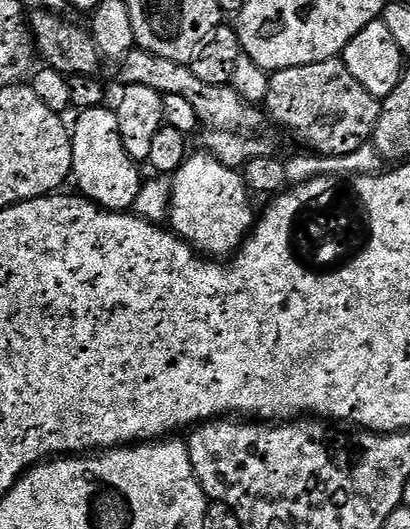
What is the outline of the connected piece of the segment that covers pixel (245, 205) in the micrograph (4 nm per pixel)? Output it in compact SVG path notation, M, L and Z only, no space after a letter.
M212 154L204 155L190 155L184 166L172 177L173 193L169 203L168 223L172 231L196 248L198 253L209 258L229 258L245 243L245 237L253 230L255 211L253 212L253 204L249 201L251 193L244 175L238 169L228 168Z

